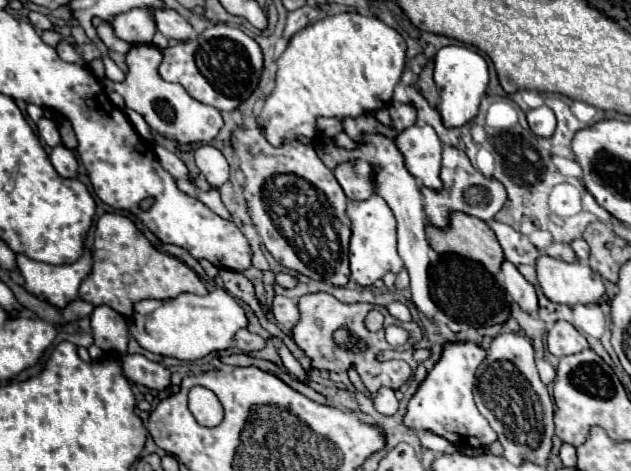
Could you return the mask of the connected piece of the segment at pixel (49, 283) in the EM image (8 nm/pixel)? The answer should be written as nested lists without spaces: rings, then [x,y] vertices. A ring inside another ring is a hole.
[[[84,252],[80,260],[66,266],[36,262],[22,254],[18,254],[16,258],[18,268],[26,280],[26,290],[54,306],[66,306],[66,302],[78,298],[78,286],[92,266],[90,252]]]

